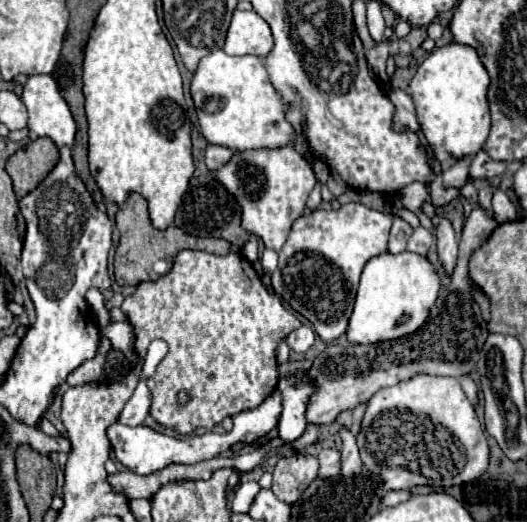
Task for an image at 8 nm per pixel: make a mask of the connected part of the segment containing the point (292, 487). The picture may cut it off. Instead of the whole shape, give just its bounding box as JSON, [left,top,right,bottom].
[273,454,319,504]

